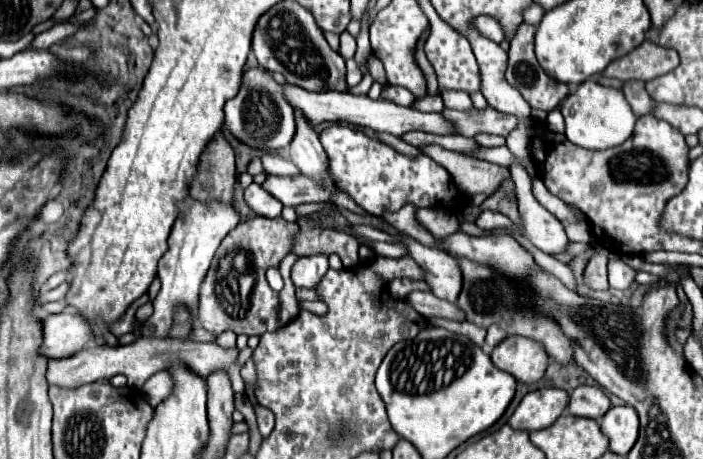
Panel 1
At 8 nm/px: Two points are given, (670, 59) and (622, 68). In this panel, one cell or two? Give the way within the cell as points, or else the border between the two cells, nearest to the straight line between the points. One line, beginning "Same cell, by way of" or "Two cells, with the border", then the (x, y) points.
Same cell, by way of (647, 67)

